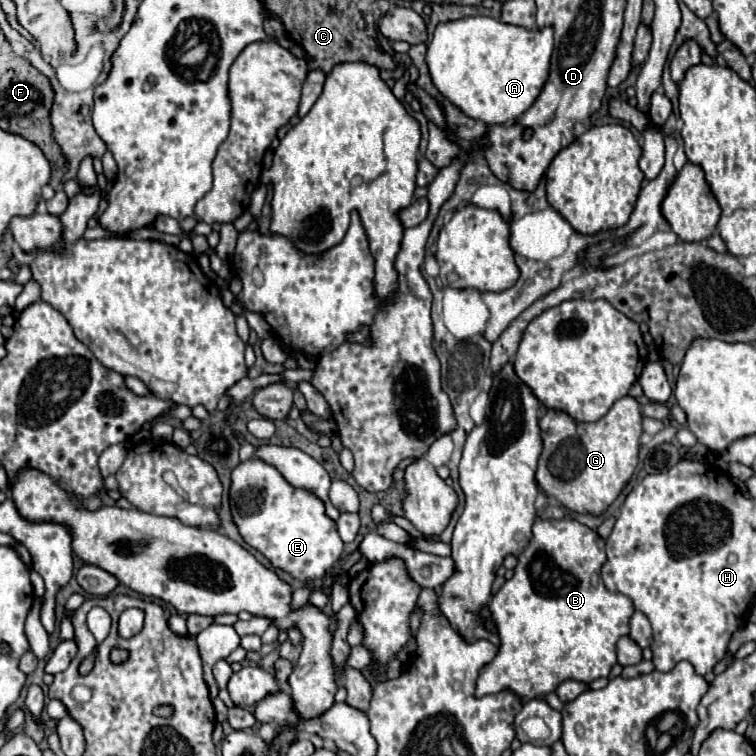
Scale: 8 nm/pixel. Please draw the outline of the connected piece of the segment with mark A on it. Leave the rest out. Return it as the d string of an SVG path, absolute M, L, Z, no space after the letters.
M489 16L441 22L427 46L427 66L437 90L467 116L485 124L517 120L541 94L549 78L553 28L529 30Z

